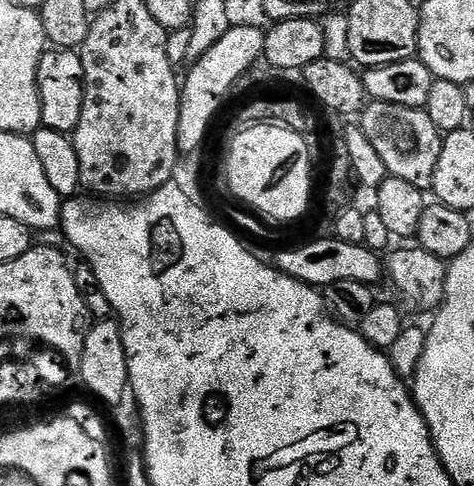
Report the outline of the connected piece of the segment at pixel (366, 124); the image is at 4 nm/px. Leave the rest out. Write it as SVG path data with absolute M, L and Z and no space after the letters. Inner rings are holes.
M370 100L360 113L360 126L368 134L368 142L380 154L387 173L423 190L434 187L436 162L440 162L443 132L428 118L425 108L396 106L396 102Z

